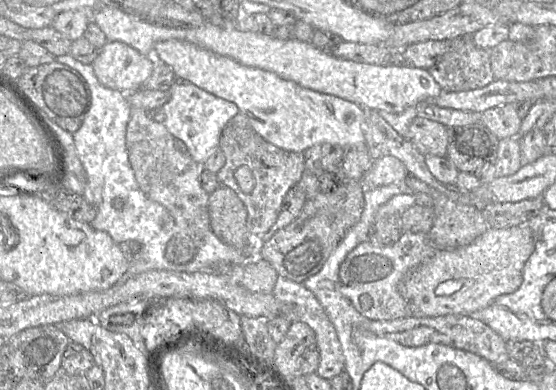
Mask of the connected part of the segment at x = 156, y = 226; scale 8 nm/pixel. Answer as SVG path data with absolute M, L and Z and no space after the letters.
M69 54L55 57L55 61L76 70L84 78L89 89L89 106L80 128L73 133L73 139L87 177L83 197L96 210L96 217L90 225L96 230L108 233L117 244L133 240L141 244L141 250L144 252L161 251L162 245L172 236L175 220L163 205L145 195L135 179L126 148L126 129L131 113L126 93L103 86L91 64L82 64Z

